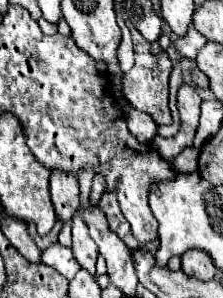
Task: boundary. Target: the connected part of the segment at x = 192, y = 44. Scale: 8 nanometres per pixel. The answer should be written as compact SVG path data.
M191 26L189 32L187 32L185 36L181 36L181 38L177 38L173 44L175 44L175 48L179 50L181 56L193 60L193 58L197 56L197 52L207 44L207 40L201 38L201 34L197 34L197 32L193 30L193 26Z

